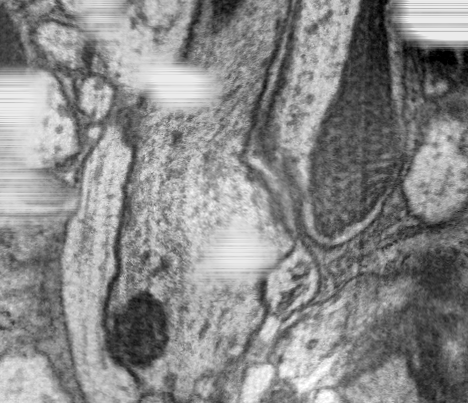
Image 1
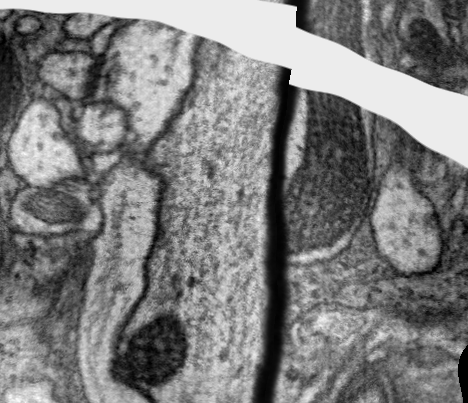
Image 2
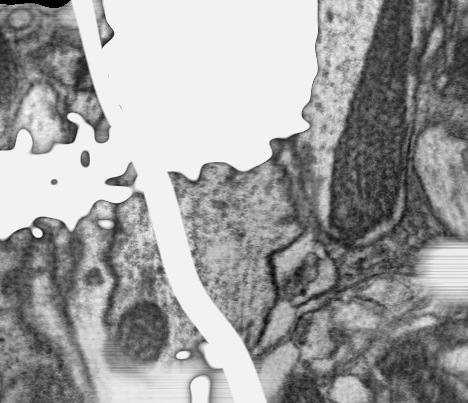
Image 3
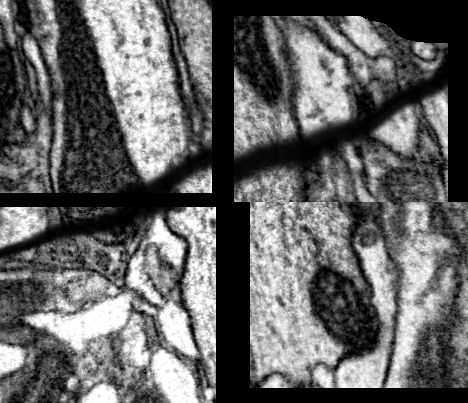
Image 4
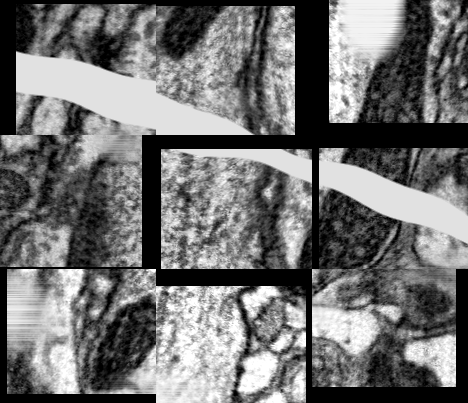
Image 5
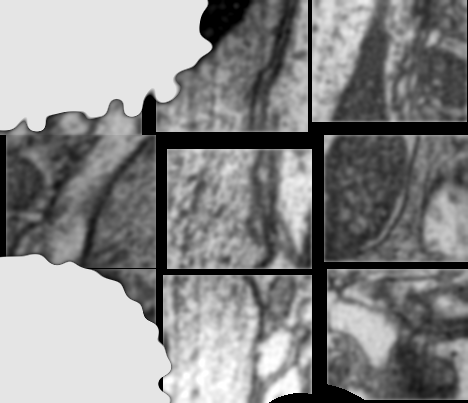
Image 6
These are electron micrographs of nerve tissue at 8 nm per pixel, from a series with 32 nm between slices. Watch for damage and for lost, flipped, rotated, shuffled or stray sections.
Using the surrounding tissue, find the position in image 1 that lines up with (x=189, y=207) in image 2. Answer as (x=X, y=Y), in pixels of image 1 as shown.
(x=152, y=181)

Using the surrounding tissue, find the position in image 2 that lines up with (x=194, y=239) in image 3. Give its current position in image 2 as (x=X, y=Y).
(x=206, y=260)

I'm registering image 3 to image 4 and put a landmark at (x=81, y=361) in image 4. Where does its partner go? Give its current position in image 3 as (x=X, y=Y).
(x=374, y=359)

